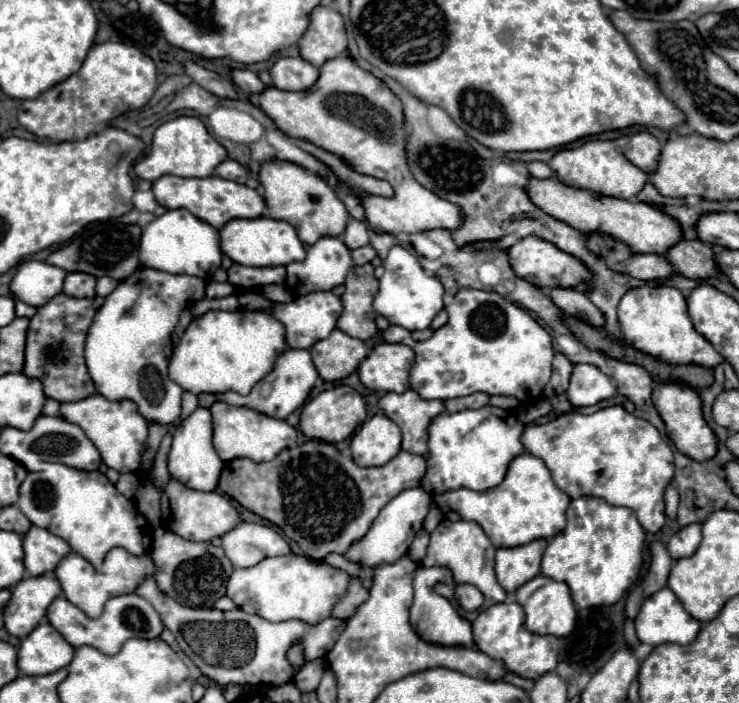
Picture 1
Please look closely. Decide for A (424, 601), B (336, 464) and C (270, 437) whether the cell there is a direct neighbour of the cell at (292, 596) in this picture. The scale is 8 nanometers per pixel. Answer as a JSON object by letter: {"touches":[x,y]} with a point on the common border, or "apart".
{"A":"apart","B":{"touches":[305,555]},"C":"apart"}

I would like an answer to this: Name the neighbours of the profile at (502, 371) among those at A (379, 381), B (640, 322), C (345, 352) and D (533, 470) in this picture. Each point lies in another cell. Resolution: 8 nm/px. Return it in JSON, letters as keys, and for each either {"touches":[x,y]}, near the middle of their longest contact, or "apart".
{"A":{"touches":[410,349]},"B":"apart","C":"apart","D":"apart"}

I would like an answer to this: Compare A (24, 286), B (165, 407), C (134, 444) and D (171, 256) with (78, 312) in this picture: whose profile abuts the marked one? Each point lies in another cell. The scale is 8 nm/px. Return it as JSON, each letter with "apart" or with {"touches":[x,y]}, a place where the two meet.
{"A":{"touches":[49,301]},"B":{"touches":[84,356]},"C":{"touches":[79,399]},"D":"apart"}

